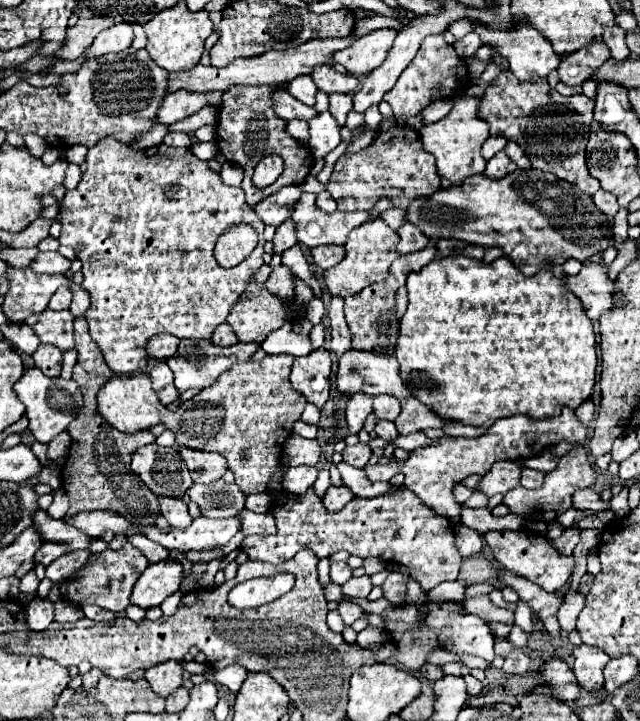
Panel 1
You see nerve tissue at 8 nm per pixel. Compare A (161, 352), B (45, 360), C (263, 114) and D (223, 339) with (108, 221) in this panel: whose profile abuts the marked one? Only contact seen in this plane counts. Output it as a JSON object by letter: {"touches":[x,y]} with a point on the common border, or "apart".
{"A":{"touches":[158,334]},"B":"apart","C":{"touches":[245,199]},"D":{"touches":[214,330]}}

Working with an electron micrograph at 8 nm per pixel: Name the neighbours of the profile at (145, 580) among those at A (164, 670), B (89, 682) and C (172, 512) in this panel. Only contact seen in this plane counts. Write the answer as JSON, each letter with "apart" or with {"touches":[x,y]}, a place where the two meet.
{"A":"apart","B":"apart","C":"apart"}

